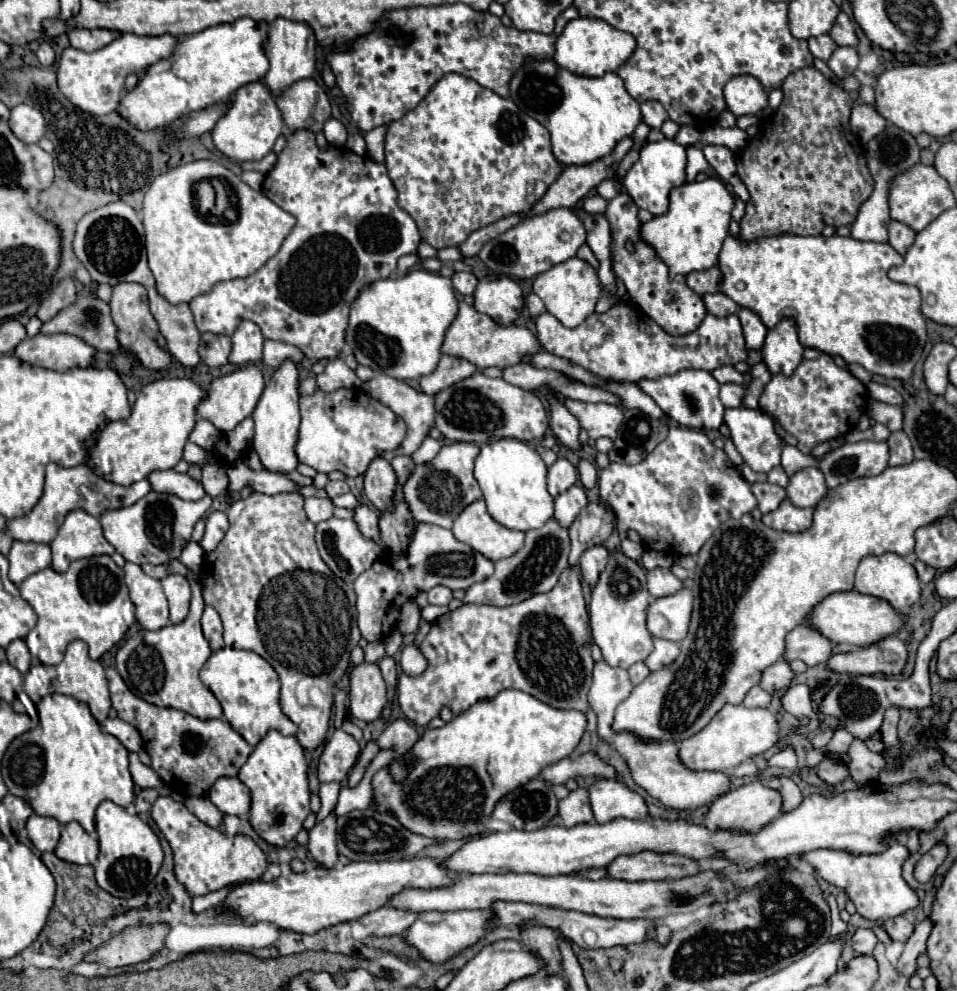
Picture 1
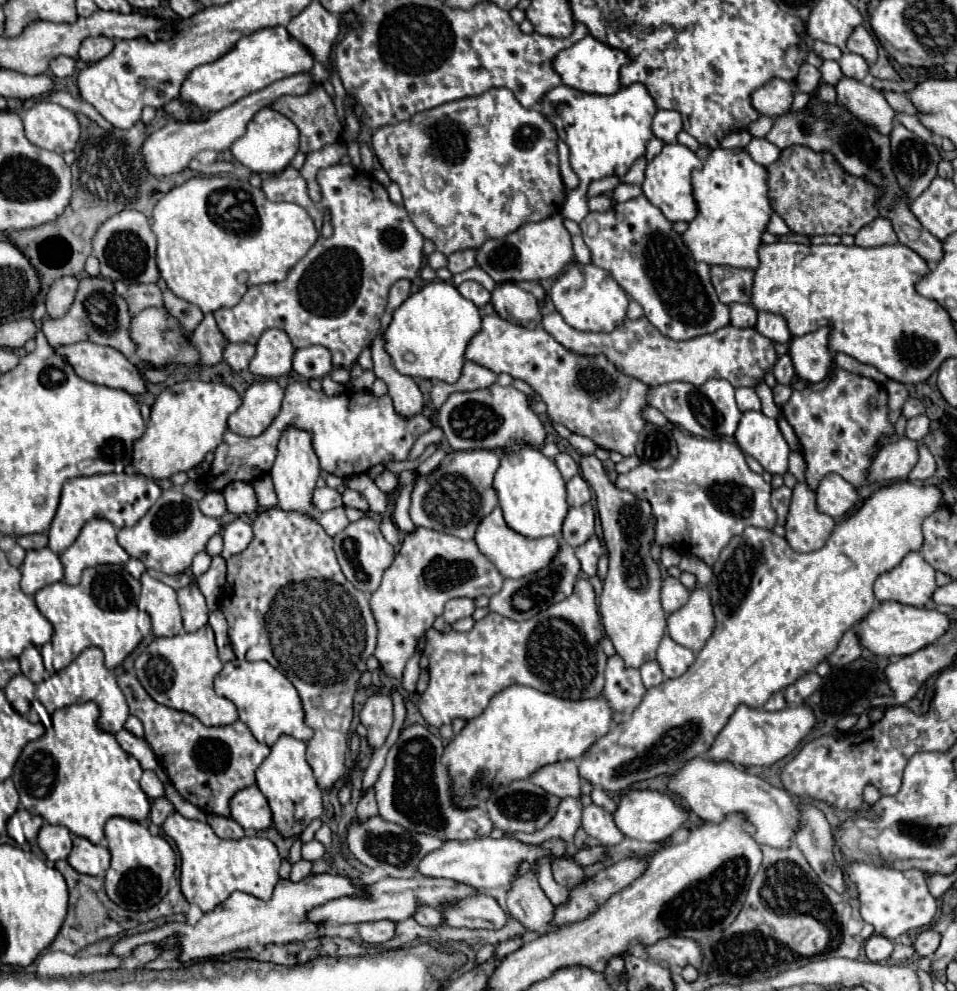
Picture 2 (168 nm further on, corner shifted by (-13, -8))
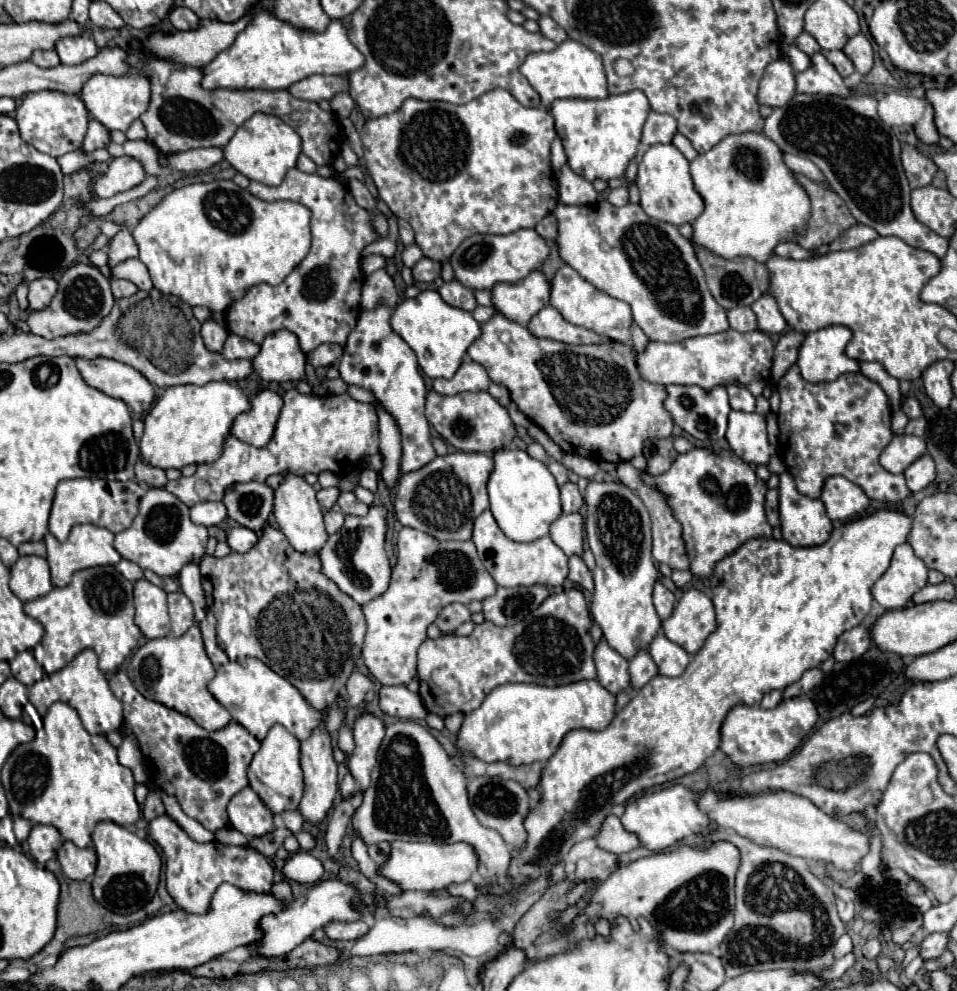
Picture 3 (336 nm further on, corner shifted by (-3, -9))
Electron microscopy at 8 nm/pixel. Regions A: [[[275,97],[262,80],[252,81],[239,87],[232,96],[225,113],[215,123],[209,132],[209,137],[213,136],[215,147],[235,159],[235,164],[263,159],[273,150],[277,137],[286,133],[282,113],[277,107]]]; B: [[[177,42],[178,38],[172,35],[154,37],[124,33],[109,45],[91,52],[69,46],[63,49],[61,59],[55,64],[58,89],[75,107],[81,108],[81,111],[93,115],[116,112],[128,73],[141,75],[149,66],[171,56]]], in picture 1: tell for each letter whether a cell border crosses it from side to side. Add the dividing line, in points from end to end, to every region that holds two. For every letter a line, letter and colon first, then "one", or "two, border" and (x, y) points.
A: one
B: one

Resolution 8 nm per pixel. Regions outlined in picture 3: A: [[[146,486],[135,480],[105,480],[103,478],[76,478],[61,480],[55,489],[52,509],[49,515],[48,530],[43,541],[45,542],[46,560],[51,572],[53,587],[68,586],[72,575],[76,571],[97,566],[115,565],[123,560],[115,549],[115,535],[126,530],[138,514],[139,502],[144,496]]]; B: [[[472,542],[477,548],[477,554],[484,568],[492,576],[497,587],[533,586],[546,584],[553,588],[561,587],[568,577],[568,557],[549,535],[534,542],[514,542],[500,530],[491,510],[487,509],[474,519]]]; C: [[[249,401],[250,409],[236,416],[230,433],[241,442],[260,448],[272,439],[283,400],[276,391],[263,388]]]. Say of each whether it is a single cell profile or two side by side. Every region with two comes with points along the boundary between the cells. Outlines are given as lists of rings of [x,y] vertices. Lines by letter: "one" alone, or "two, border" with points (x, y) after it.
A: two, border (48, 533), (63, 541), (76, 523), (94, 523), (106, 527), (115, 534)
B: one
C: one

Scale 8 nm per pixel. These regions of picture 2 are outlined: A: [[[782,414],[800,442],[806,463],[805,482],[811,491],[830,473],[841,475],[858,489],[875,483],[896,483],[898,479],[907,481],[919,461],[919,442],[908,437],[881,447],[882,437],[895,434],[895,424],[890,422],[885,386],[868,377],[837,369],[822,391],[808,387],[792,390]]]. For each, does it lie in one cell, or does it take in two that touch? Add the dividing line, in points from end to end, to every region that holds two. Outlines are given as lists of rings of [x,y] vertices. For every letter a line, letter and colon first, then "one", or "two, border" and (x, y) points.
A: two, border (881, 447), (869, 466), (867, 475), (867, 482), (869, 484)

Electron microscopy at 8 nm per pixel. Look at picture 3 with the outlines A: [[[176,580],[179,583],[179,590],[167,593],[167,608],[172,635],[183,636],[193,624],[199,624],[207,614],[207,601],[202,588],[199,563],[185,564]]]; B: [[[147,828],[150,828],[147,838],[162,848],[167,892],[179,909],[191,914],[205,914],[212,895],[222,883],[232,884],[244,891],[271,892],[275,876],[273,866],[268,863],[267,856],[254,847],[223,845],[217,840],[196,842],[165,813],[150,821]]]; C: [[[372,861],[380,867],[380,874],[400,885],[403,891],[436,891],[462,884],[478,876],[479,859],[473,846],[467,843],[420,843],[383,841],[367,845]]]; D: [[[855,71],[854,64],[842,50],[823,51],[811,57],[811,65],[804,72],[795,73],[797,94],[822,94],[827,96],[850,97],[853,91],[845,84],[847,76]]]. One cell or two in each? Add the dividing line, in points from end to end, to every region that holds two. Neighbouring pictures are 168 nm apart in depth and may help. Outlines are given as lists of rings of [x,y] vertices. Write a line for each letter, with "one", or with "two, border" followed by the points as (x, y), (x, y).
A: two, border (180, 588), (192, 604), (195, 622)
B: one
C: two, border (391, 842), (388, 857), (380, 867)
D: two, border (823, 53), (822, 55), (844, 78)

